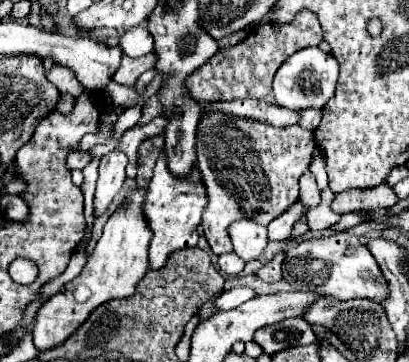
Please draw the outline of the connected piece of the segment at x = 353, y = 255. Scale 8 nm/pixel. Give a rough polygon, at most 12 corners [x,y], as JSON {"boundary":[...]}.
{"boundary":[[349,232],[285,252],[295,290],[385,302],[385,278]]}

